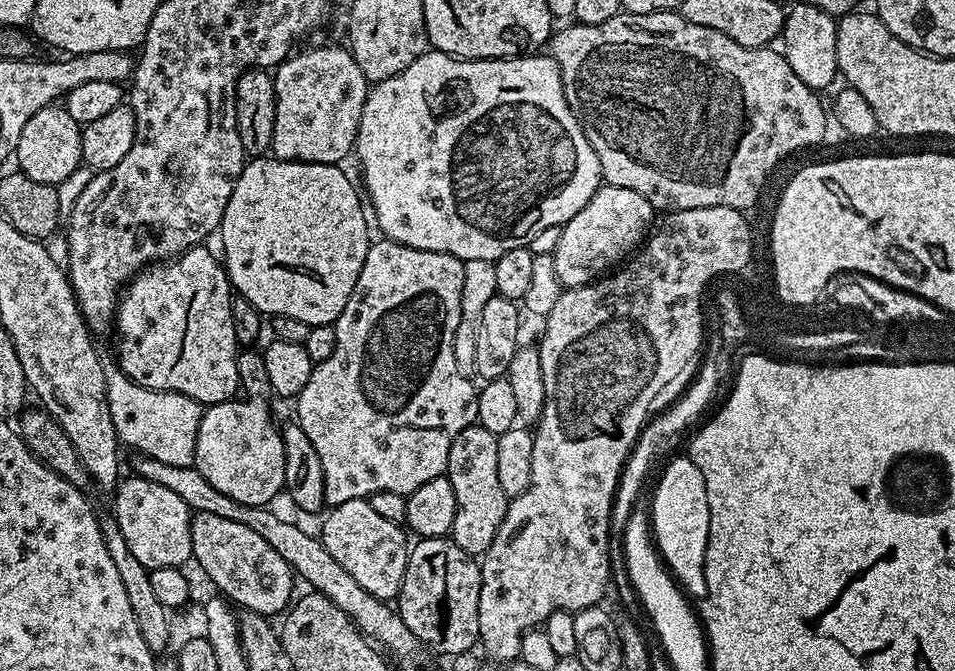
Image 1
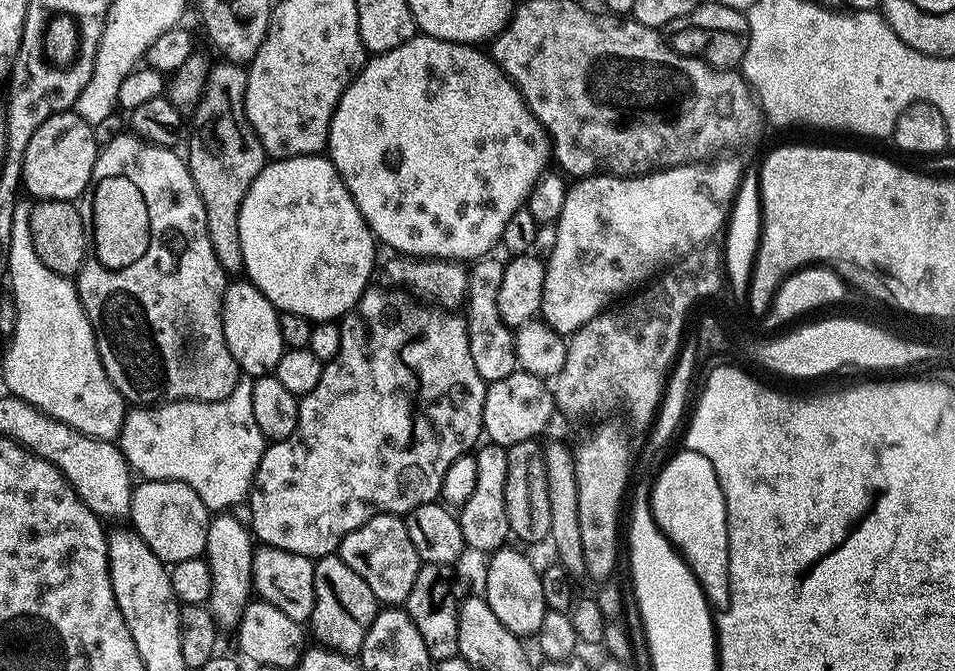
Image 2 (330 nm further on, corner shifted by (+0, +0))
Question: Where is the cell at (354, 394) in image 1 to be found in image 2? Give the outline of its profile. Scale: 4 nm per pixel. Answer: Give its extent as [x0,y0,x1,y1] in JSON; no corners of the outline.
[246,412,473,558]

